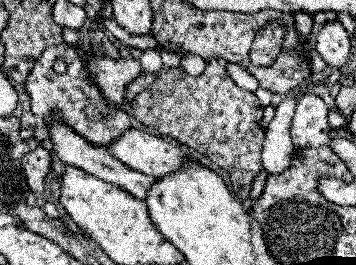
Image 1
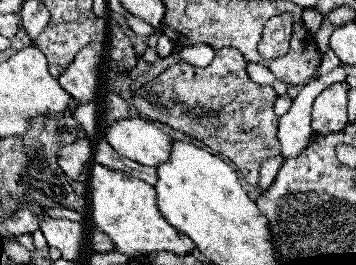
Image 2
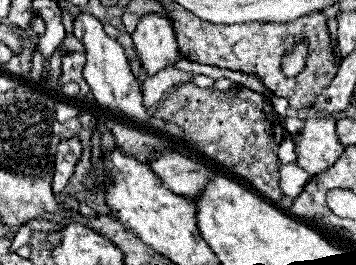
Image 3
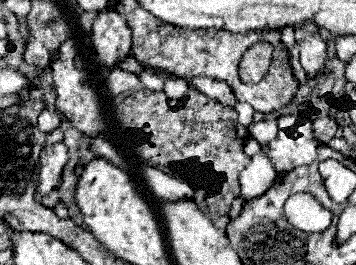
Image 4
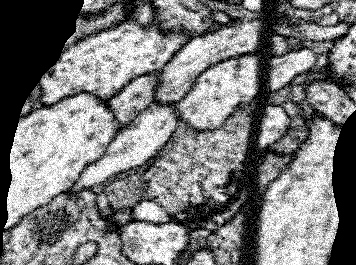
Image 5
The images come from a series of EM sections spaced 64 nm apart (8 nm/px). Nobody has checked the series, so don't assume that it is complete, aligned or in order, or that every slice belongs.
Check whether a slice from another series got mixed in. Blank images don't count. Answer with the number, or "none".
none

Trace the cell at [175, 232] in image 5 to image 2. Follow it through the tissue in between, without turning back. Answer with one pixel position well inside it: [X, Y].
[329, 116]

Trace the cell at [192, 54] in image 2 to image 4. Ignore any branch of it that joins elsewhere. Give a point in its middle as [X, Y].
[176, 86]

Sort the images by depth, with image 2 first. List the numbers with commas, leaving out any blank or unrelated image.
2, 1, 4, 3, 5

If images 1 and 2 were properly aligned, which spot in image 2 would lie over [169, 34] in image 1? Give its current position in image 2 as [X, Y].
[181, 27]

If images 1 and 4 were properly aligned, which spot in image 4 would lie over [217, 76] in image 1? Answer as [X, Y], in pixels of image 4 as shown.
[198, 93]

